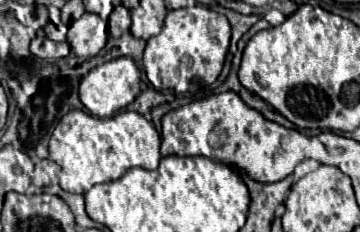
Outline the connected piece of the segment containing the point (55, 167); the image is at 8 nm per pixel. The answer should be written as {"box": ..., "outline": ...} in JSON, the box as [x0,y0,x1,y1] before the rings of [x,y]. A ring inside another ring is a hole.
{"box":[32,159,59,188],"outline":[[[43,159],[35,164],[34,174],[32,183],[39,188],[47,187],[56,182],[59,175],[59,165],[49,159]]]}

